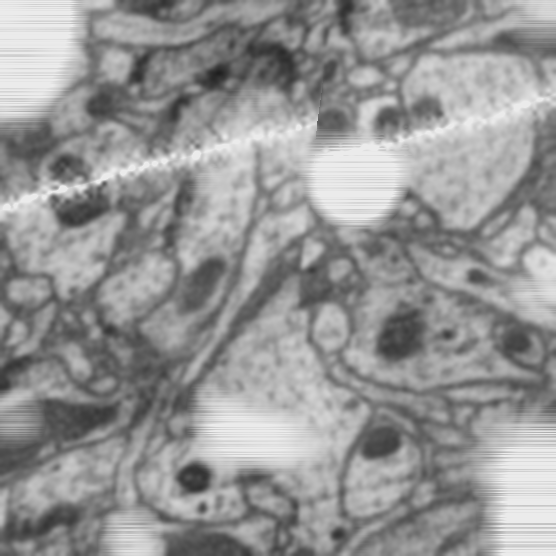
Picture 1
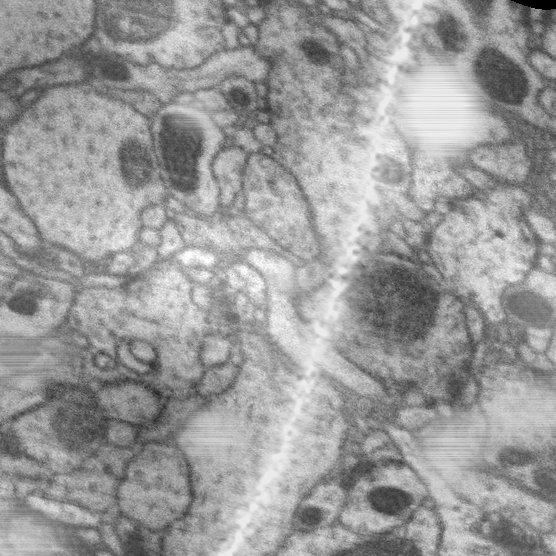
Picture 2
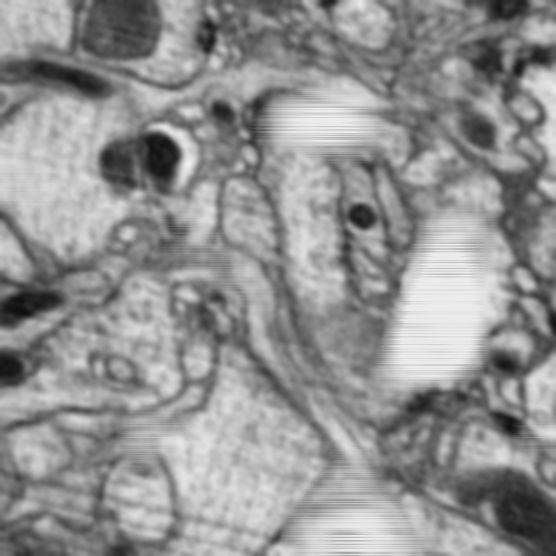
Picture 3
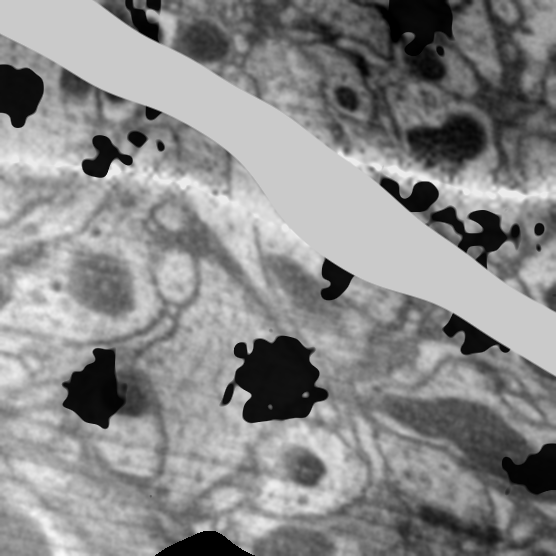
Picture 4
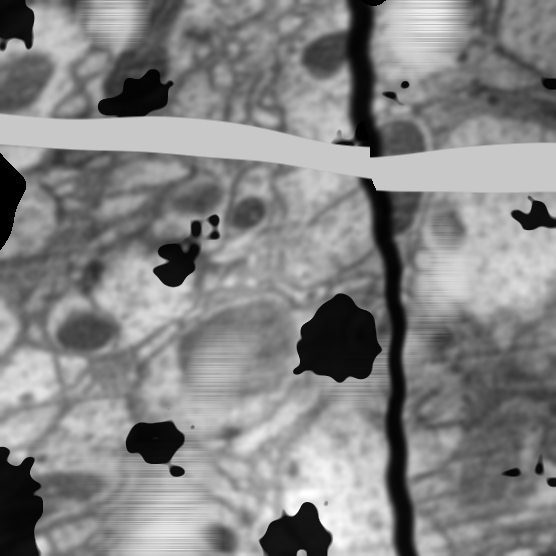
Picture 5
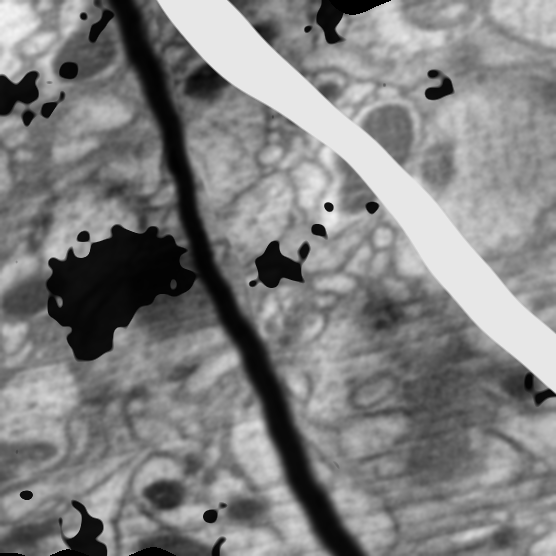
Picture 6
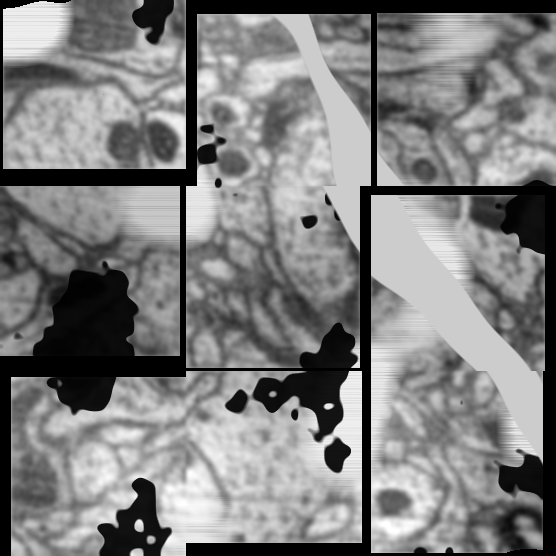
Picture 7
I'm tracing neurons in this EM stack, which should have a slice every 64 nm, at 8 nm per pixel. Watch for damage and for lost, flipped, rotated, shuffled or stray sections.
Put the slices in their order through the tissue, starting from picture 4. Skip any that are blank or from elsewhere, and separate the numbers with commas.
4, 1, 7, 3, 2, 6, 5

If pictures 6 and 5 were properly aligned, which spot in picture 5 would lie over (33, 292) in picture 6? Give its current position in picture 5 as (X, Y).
(88, 332)

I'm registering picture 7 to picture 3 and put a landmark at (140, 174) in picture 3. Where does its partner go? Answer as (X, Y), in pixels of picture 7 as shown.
(147, 161)

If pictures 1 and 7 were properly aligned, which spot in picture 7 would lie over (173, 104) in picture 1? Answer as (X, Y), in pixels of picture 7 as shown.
(433, 124)

